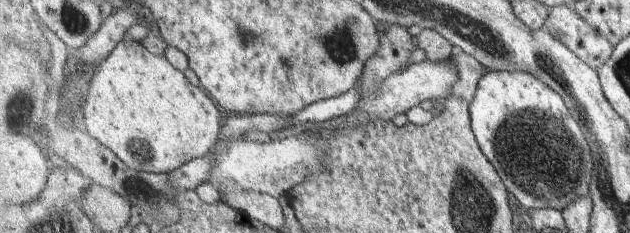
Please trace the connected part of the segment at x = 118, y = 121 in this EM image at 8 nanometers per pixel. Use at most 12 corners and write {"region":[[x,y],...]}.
{"region":[[124,37],[92,76],[83,128],[139,172],[218,145],[220,111]]}

